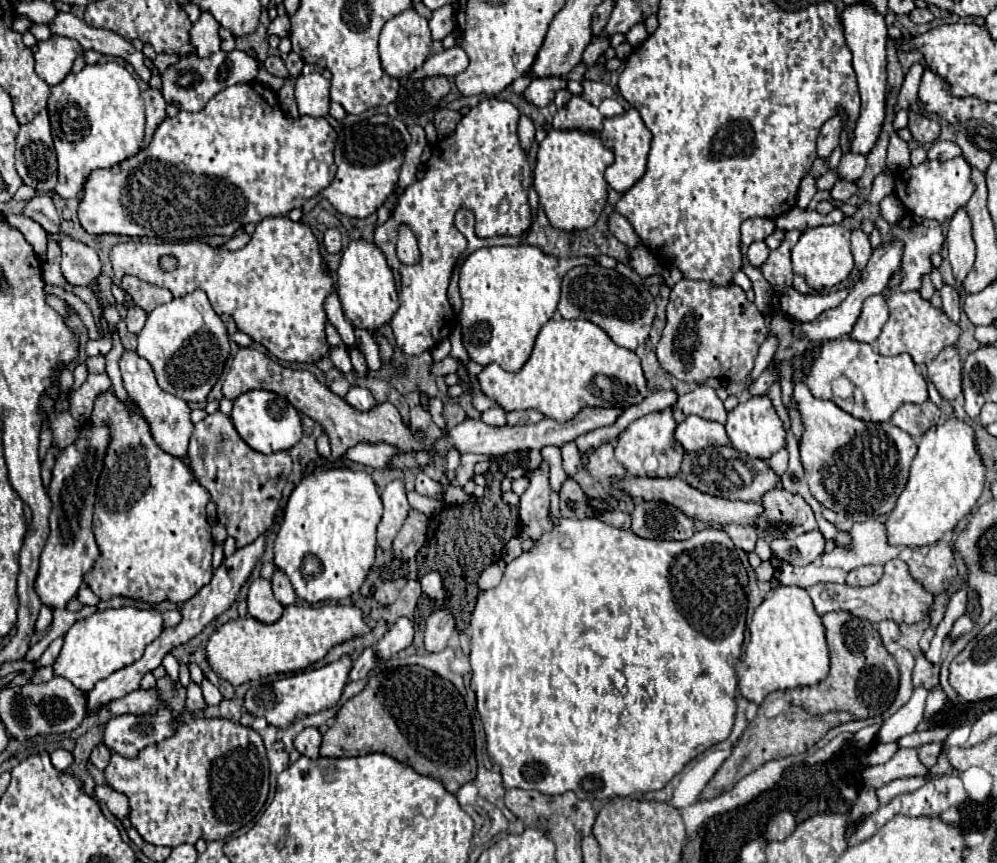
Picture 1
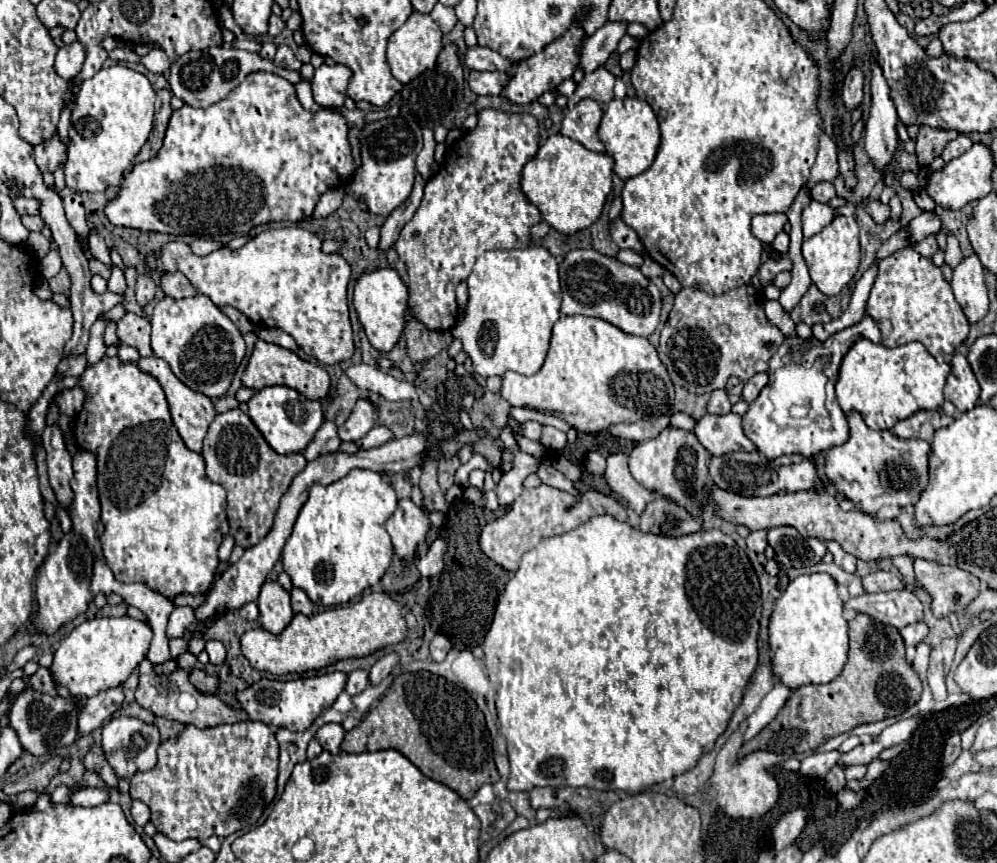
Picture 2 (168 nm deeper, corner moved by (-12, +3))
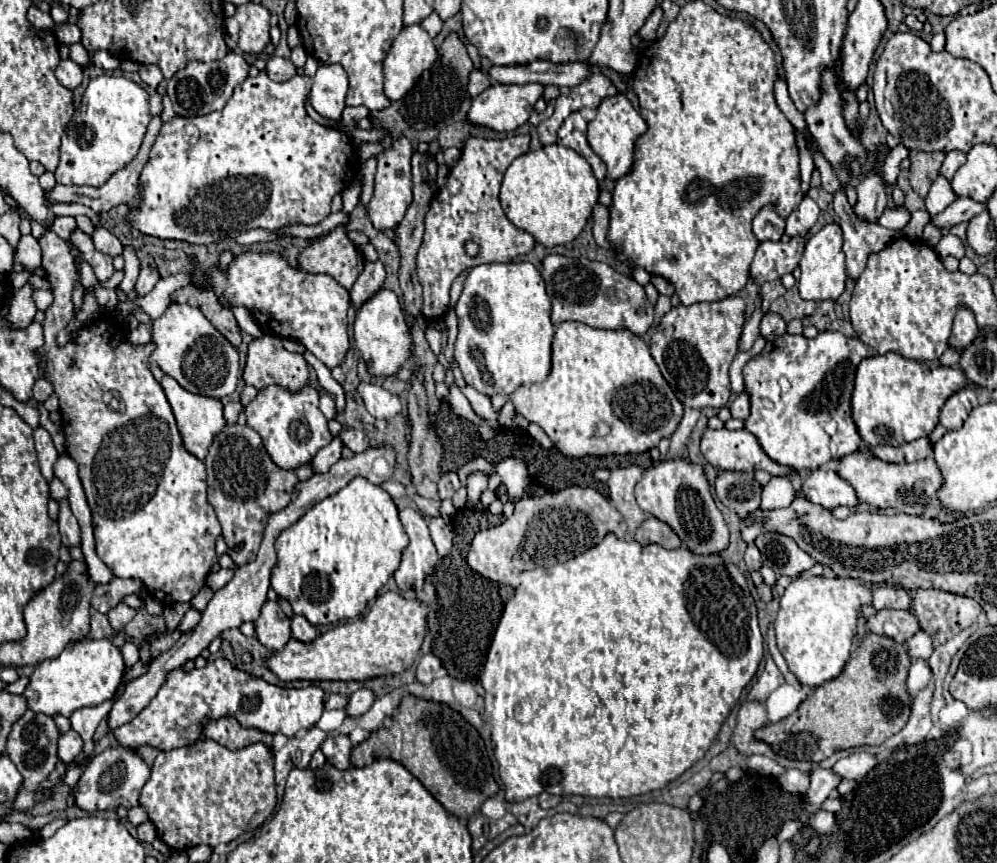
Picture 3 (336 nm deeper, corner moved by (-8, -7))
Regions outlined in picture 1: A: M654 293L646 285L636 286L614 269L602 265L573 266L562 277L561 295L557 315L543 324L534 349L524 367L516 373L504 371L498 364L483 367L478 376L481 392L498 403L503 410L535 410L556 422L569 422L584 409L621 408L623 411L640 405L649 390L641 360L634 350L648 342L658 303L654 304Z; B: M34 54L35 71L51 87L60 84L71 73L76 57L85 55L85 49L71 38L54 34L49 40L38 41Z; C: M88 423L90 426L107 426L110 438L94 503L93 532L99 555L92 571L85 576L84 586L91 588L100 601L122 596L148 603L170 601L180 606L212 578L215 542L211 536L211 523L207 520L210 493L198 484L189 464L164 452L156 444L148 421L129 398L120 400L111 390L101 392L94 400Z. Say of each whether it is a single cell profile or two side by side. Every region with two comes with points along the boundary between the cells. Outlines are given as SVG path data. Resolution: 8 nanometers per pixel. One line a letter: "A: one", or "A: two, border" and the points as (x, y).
A: two, border (556, 315), (564, 318), (583, 318), (592, 321), (616, 344), (633, 350)
B: one
C: one

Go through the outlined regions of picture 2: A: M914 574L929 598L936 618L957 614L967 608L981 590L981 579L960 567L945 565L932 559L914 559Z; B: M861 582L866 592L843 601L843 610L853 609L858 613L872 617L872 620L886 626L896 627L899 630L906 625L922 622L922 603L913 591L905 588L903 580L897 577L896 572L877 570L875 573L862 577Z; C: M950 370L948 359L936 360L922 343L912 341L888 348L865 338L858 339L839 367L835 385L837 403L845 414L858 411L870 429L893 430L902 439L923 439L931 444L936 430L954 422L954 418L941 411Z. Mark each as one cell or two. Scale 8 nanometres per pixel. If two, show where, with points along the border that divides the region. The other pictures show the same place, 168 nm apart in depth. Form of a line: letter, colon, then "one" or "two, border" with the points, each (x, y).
A: one
B: two, border (904, 588), (885, 590), (866, 592)
C: two, border (940, 410), (920, 409), (910, 416), (902, 418), (893, 429)

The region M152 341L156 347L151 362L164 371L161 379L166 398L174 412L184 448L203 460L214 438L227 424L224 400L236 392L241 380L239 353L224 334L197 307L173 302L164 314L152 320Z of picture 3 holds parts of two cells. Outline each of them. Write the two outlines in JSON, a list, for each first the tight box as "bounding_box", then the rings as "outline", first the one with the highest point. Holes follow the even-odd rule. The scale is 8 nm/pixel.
[{"bounding_box":[151,302,241,400],"outline":[[[173,302],[164,314],[152,320],[152,341],[156,347],[151,362],[176,379],[186,391],[226,400],[241,380],[239,353],[224,334],[197,307]]]},{"bounding_box":[161,374,227,460],"outline":[[[166,374],[161,379],[161,384],[164,388],[166,398],[170,403],[172,412],[174,412],[175,421],[180,436],[182,437],[184,448],[192,453],[194,457],[197,457],[197,459],[203,460],[207,457],[214,438],[218,433],[221,433],[221,430],[224,430],[224,426],[227,424],[224,420],[224,400],[190,393],[190,391],[186,391],[186,389],[181,387],[176,379]]]}]

